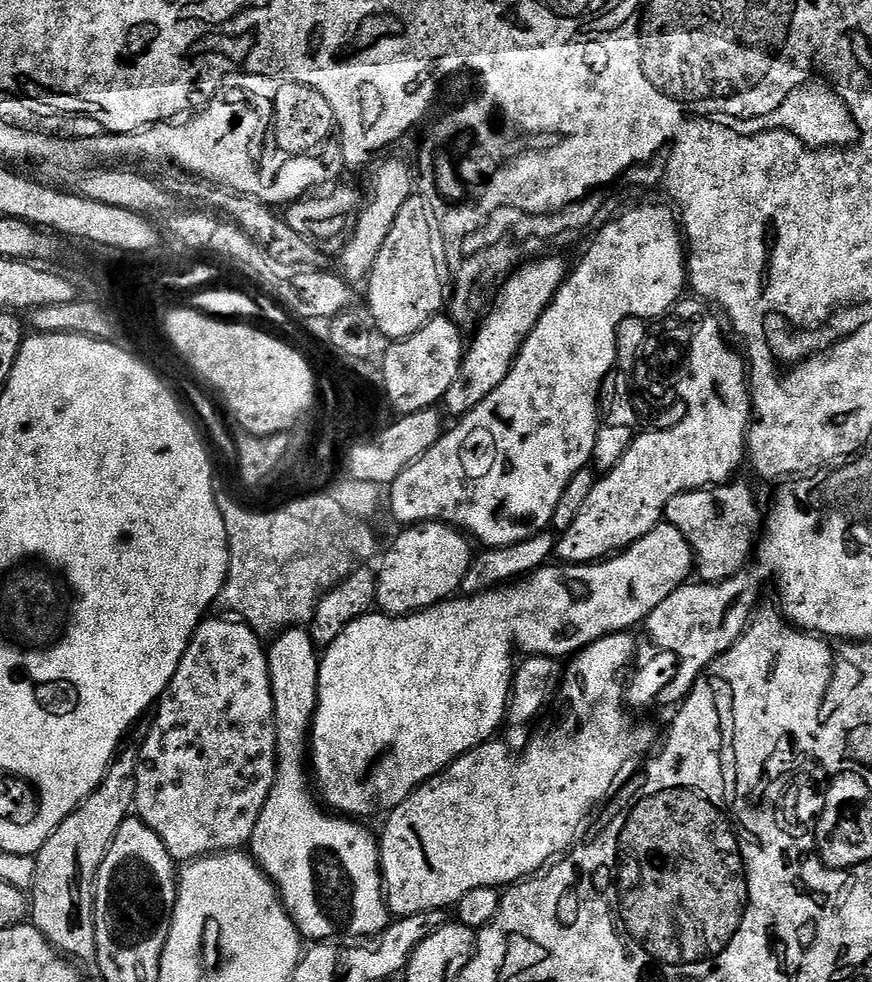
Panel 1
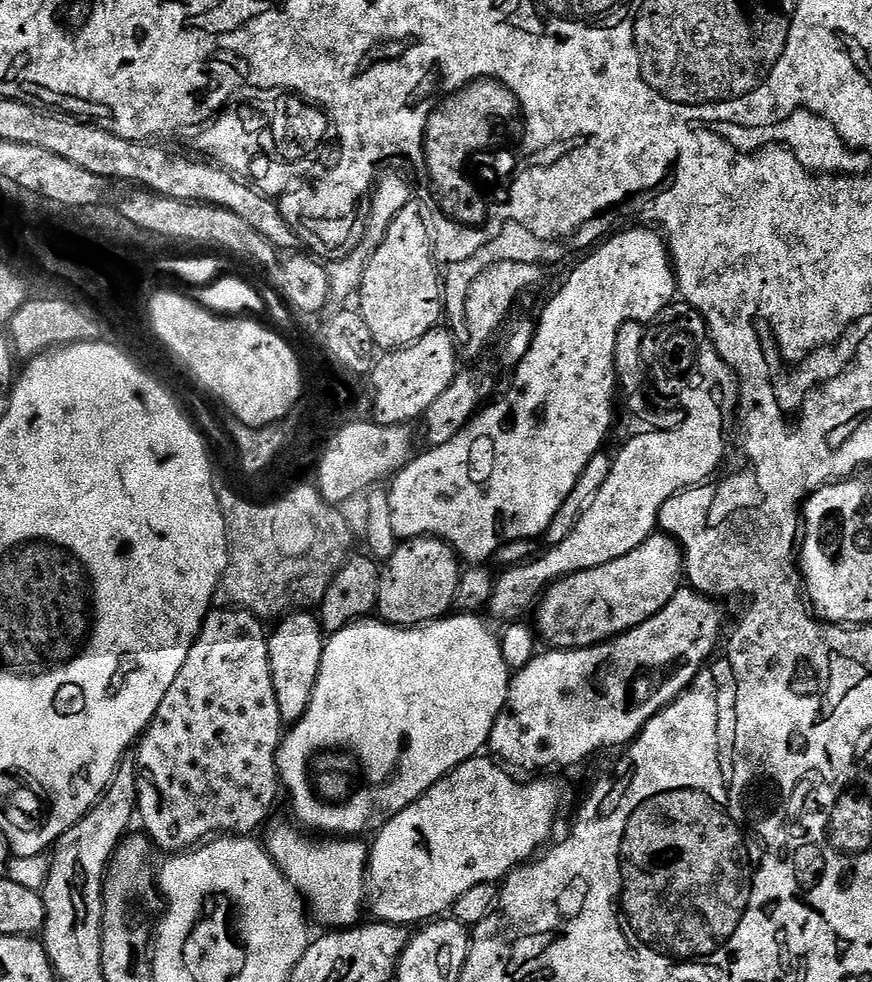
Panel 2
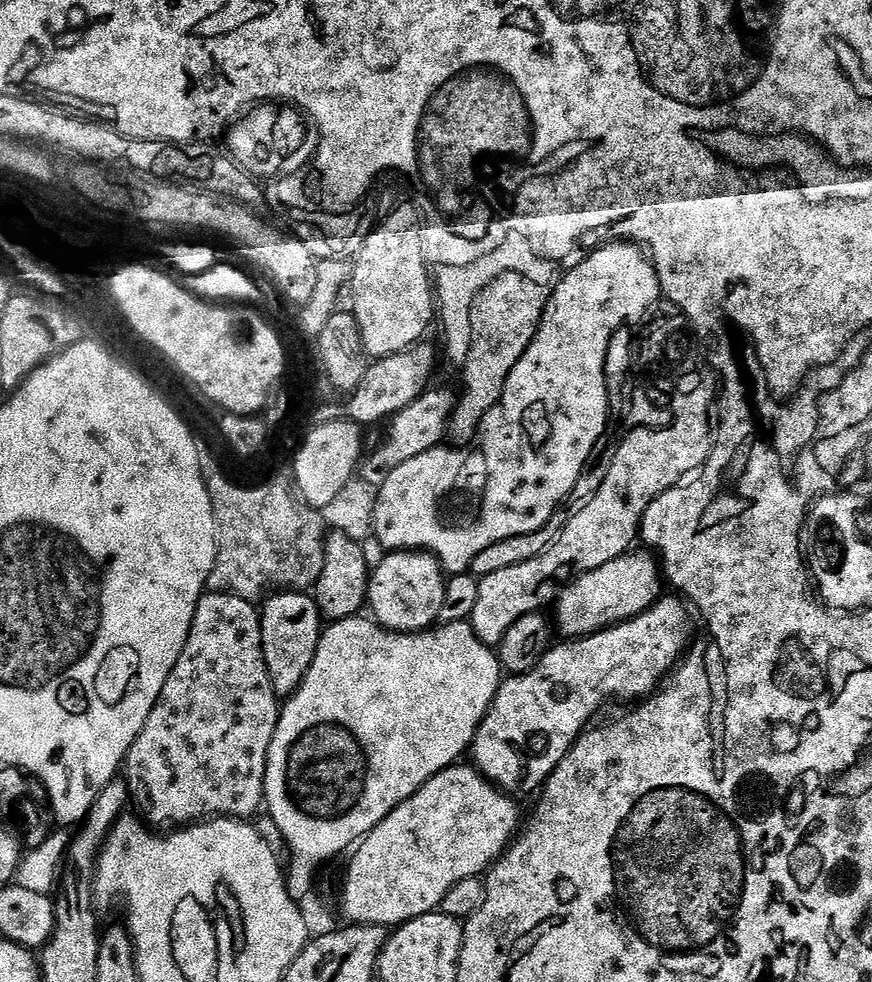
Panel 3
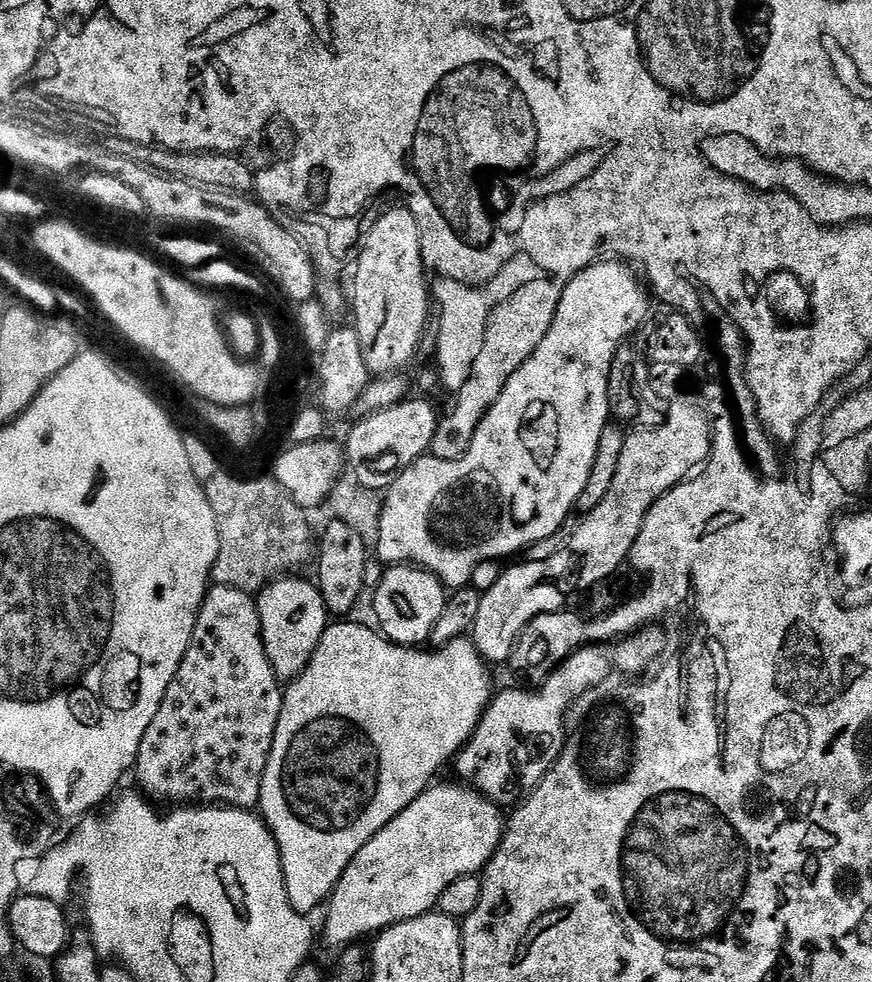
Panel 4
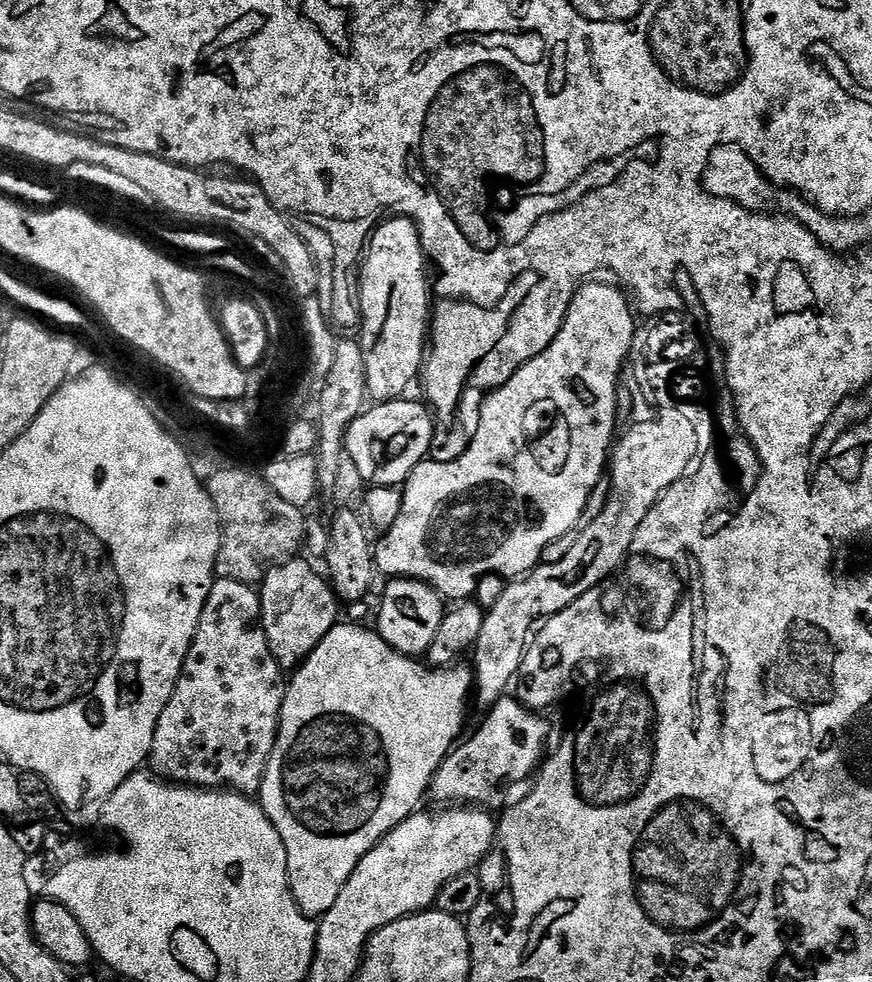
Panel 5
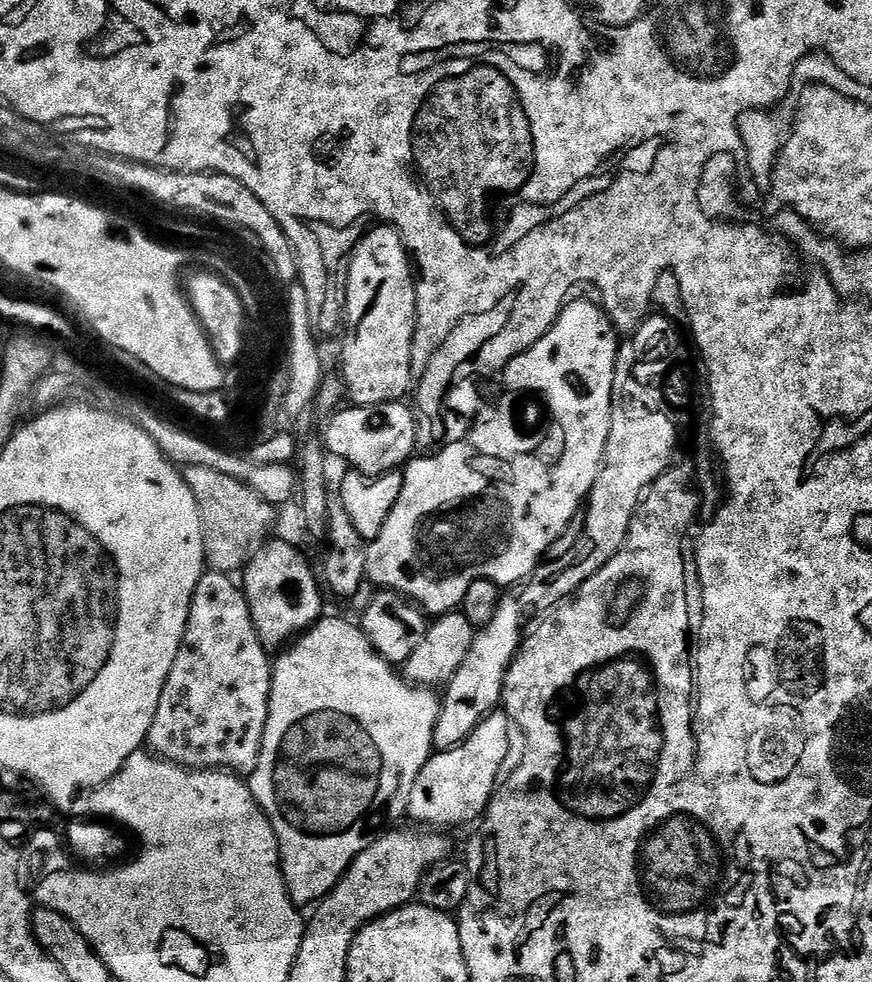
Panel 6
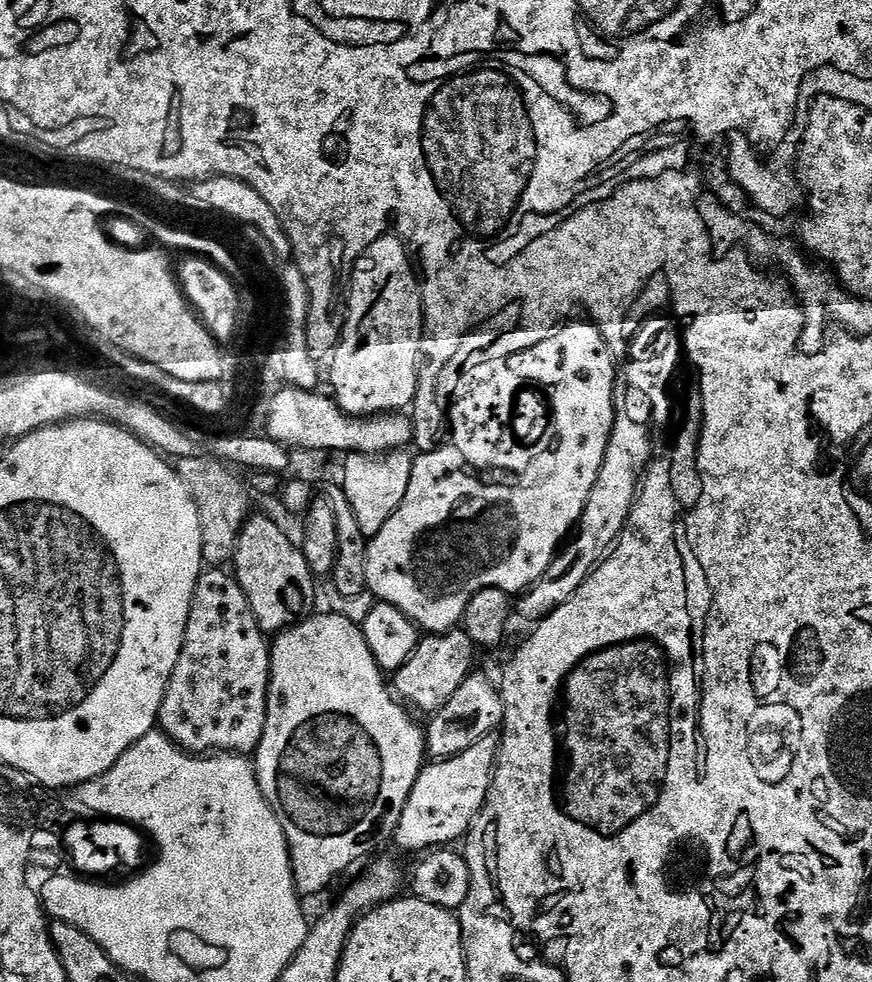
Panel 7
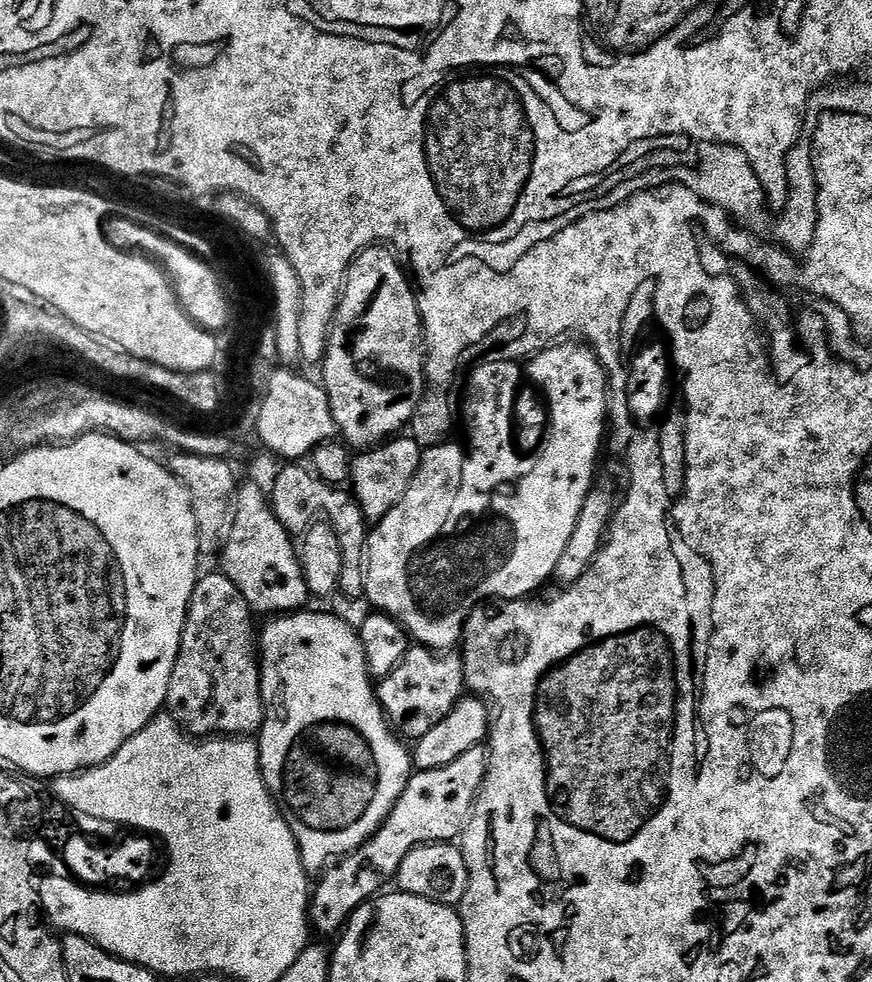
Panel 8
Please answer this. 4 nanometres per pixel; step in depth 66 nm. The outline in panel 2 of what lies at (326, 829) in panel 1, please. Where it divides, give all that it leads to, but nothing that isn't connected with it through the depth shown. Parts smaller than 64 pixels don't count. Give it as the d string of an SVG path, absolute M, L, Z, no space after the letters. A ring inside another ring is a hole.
M297 610L285 615L276 626L276 629L271 629L268 638L274 694L278 698L281 721L295 722L302 718L302 714L306 714L308 703L314 694L326 636L320 627L319 619L308 610ZM276 824L270 828L267 829L268 837L263 837L262 843L272 861L306 901L311 915L313 912L332 930L359 925L362 920L360 915L366 912L369 845L363 844L365 841L360 838L317 838L288 824Z

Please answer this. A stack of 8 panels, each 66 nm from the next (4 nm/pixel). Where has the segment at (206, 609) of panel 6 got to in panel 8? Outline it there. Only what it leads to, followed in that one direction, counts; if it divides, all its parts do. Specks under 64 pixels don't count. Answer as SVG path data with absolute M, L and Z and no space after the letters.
M216 570L209 576L201 575L194 586L194 594L192 601L188 607L188 617L184 623L184 633L182 634L182 642L178 650L178 658L176 665L172 671L170 678L170 686L168 687L168 703L166 712L171 719L175 720L185 733L189 736L197 738L219 738L222 736L230 736L233 738L252 738L259 733L260 727L264 725L264 703L262 702L262 690L260 689L260 657L258 655L258 624L254 621L254 613L246 602L246 598L242 598L242 590L238 590L238 586L234 586L234 582L230 582L230 578L224 575L223 571Z

